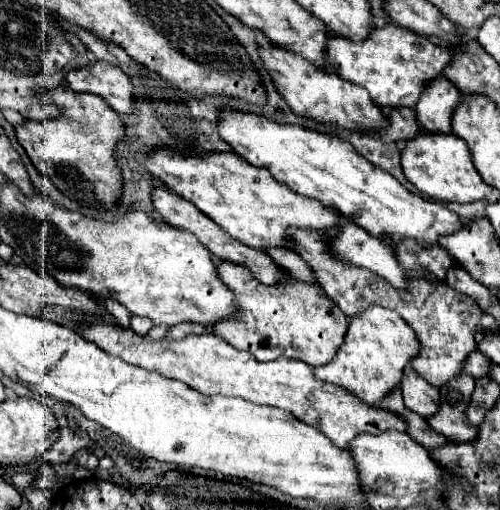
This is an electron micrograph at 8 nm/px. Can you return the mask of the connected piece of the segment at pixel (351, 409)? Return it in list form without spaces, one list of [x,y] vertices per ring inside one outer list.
[[[95,320],[91,326],[81,328],[81,336],[89,338],[107,354],[119,356],[133,366],[155,370],[165,378],[179,380],[205,396],[241,396],[249,402],[269,402],[269,406],[293,412],[301,422],[317,426],[339,448],[349,448],[351,440],[363,432],[379,434],[389,428],[407,432],[407,422],[399,414],[375,408],[341,386],[325,382],[319,384],[315,380],[313,368],[305,366],[305,362],[295,362],[287,358],[279,358],[273,362],[257,362],[249,352],[233,348],[215,334],[191,334],[179,342],[167,342],[151,340],[149,336],[139,336],[133,330],[115,328]]]

